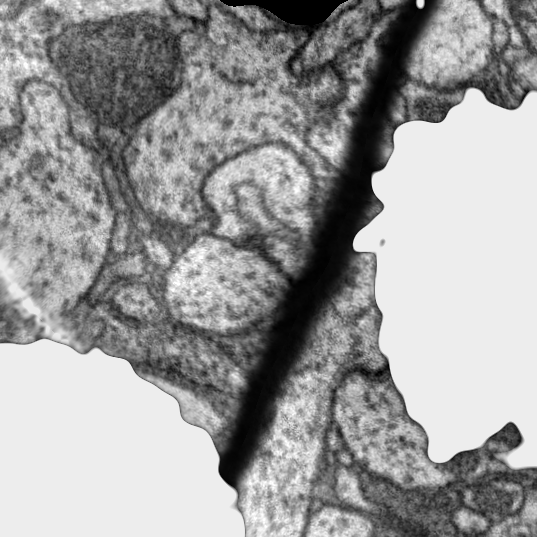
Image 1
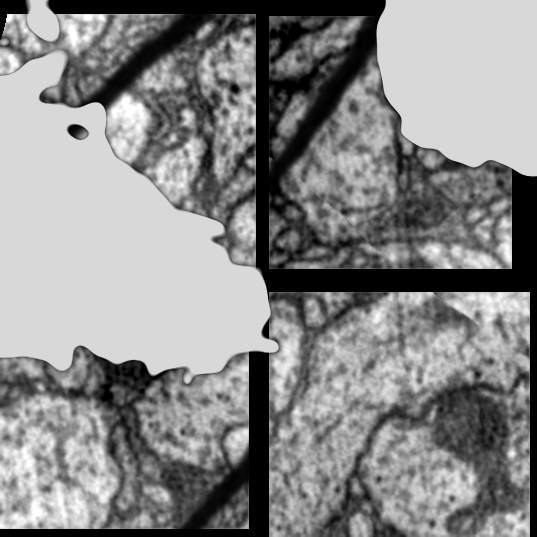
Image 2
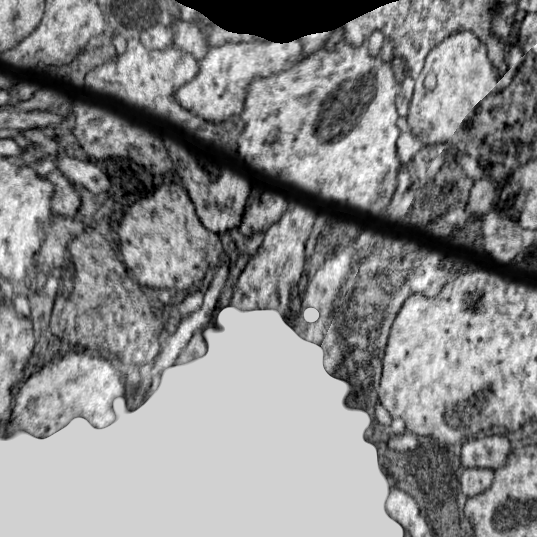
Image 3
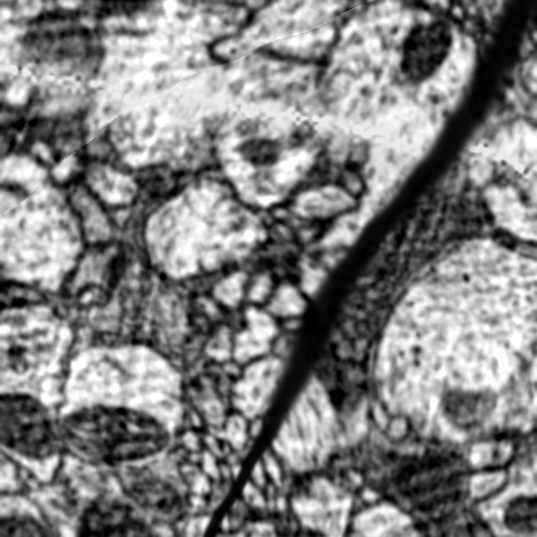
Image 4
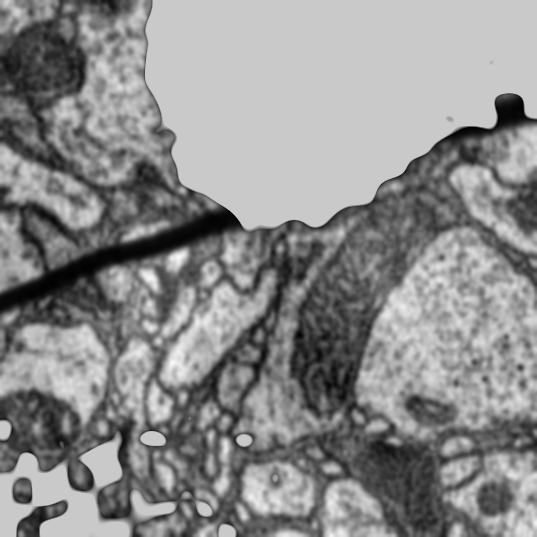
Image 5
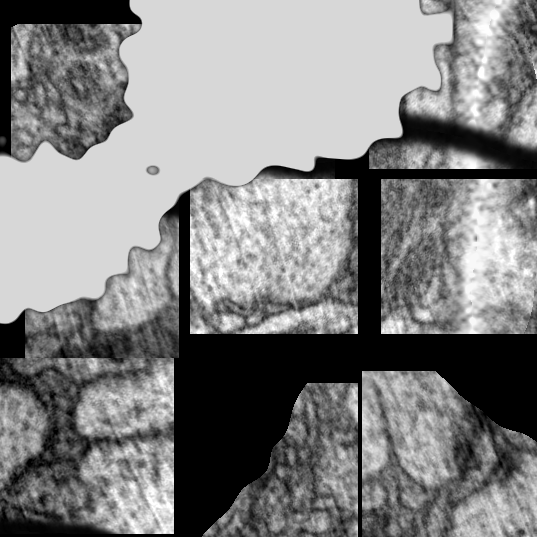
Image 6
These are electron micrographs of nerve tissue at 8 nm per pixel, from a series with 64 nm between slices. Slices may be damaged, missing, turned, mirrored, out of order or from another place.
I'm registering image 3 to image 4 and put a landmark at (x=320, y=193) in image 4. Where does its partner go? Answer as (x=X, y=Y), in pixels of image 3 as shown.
(x=257, y=205)

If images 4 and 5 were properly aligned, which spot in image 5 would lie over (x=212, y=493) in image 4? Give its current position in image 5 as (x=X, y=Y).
(x=123, y=490)

